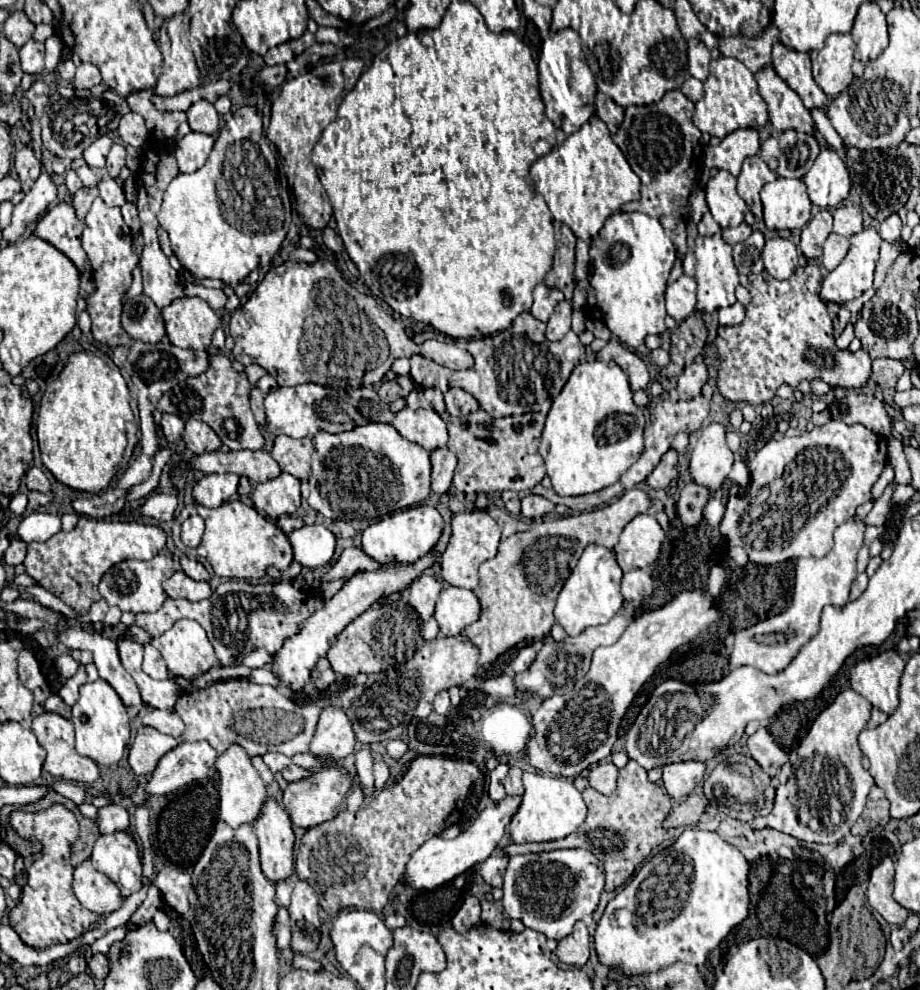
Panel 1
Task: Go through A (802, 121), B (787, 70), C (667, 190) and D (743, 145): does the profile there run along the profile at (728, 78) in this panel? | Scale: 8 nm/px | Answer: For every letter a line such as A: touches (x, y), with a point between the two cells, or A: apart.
A: touches (761, 97)
B: apart
C: touches (693, 122)
D: touches (740, 129)

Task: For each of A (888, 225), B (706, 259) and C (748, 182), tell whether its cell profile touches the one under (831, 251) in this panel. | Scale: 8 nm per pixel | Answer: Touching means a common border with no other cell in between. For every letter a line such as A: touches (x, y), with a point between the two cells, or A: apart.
A: apart
B: apart
C: apart

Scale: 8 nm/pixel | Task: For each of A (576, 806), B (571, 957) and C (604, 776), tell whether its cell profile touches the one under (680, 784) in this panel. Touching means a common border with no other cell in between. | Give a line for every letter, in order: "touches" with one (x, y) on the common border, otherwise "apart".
A: apart
B: apart
C: apart

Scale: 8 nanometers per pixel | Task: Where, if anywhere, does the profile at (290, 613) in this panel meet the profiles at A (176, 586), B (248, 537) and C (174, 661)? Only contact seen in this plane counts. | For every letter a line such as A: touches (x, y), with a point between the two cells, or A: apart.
A: touches (190, 599)
B: touches (243, 579)
C: touches (201, 627)

